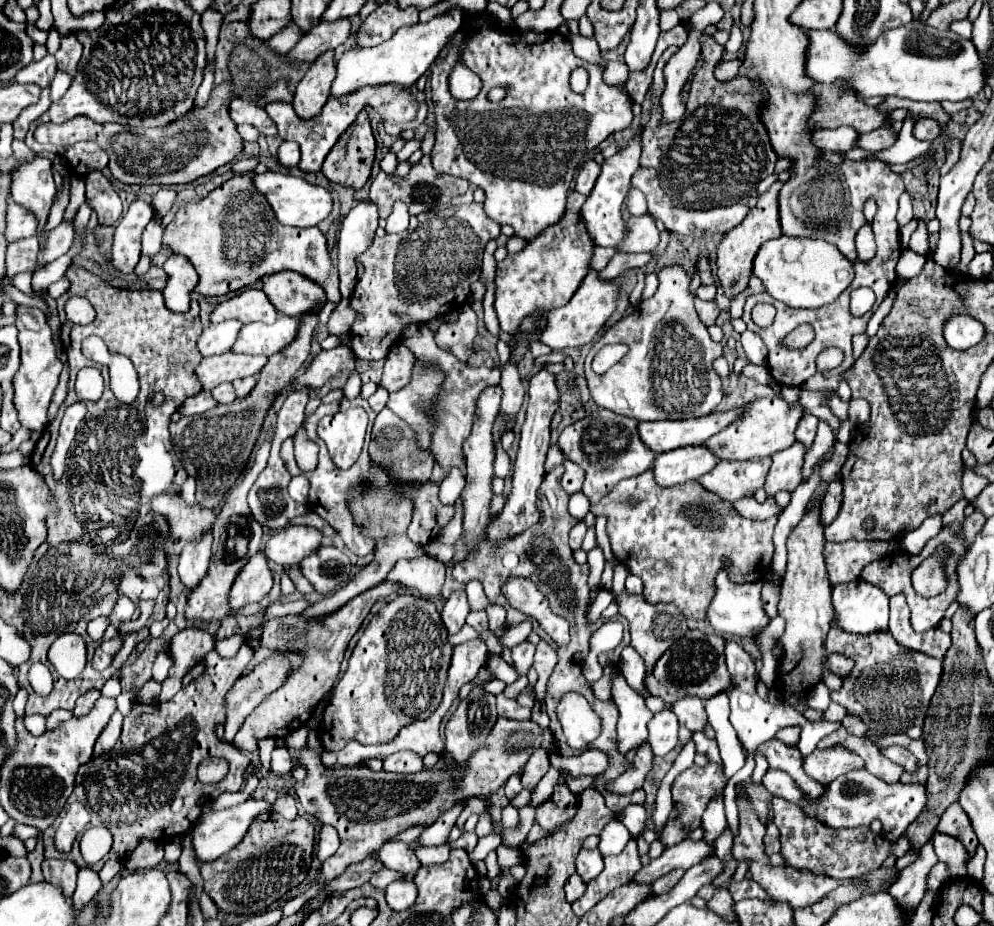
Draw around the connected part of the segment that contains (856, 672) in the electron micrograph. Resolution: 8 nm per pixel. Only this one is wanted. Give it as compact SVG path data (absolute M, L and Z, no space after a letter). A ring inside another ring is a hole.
M831 628L825 638L825 650L839 652L855 662L843 686L831 692L831 700L841 704L847 714L859 716L867 728L877 730L881 736L907 732L911 726L923 724L929 702L937 690L943 662L937 658L907 650L889 634L887 636L853 636L839 628Z

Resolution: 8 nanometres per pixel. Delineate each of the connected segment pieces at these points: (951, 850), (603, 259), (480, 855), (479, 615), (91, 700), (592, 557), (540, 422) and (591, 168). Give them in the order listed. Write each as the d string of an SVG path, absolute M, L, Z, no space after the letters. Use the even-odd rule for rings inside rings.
M933 832L931 842L935 846L935 854L939 856L941 862L947 862L949 872L953 878L963 878L967 876L967 854L963 844L953 838L953 836L945 836L941 832Z
M595 246L595 250L593 250L593 258L591 258L591 268L593 270L603 270L605 266L607 266L607 262L609 262L609 258L615 254L615 250L609 250L609 248L601 248L601 246Z
M490 833L480 838L477 846L469 853L469 858L473 864L482 861L491 852L497 849L501 844L501 836L499 834Z
M481 610L481 612L471 612L471 614L467 616L467 624L473 626L477 632L487 630L487 614L485 614L485 610Z
M89 690L87 694L83 694L83 696L77 700L77 704L75 704L73 716L75 716L75 718L81 718L81 716L89 714L89 710L95 706L95 702L97 702L99 696L101 696L101 690Z
M593 548L587 556L589 556L589 590L591 590L587 608L591 608L591 604L595 602L597 592L599 592L599 580L601 580L601 572L605 568L605 558L599 548Z
M539 370L531 382L529 382L529 408L527 408L527 420L521 430L521 444L519 444L519 454L513 466L513 490L509 494L509 500L501 514L489 524L487 528L487 540L489 542L499 542L499 540L509 540L523 530L531 528L539 520L539 510L537 510L537 490L539 484L543 482L543 462L545 454L549 450L549 434L551 434L551 418L559 408L559 390L555 384L555 374L549 370Z
M595 160L583 162L581 168L579 168L579 174L575 178L575 190L583 196L589 196L597 178L599 178L599 172L601 172L601 166Z

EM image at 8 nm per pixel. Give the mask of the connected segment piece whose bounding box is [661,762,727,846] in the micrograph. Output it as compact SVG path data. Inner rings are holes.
M709 762L705 768L699 768L699 766L693 766L689 770L685 770L683 774L677 776L677 782L673 782L673 812L669 816L669 822L661 834L661 842L665 846L673 846L677 842L681 842L691 830L699 828L701 826L701 814L705 810L705 806L711 802L713 796L719 796L723 794L723 788L727 784L727 778L723 774L723 768L715 762ZM695 774L703 774L703 776L695 776ZM699 778L699 782L697 782Z

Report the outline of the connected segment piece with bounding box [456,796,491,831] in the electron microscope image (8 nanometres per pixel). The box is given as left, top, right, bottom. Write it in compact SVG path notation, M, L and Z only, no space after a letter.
M475 796L469 800L469 804L465 807L465 810L459 815L456 821L456 825L464 831L464 824L468 817L472 814L481 814L481 812L489 812L491 810L491 804L481 798L481 796Z

